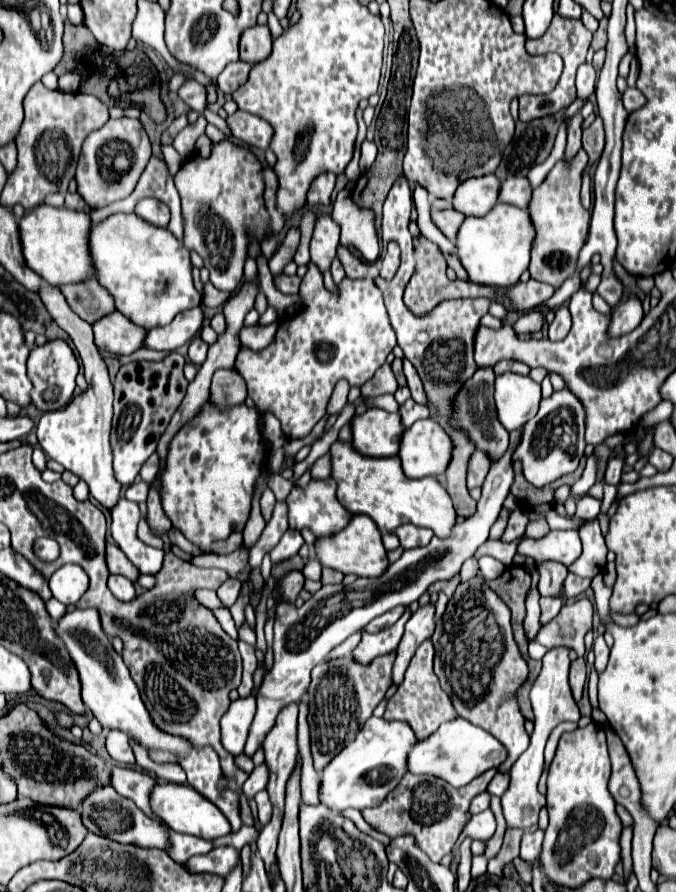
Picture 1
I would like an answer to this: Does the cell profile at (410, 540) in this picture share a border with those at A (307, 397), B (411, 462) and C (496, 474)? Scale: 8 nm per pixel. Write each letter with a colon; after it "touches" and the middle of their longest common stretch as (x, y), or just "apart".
A: apart
B: apart
C: touches (417, 546)

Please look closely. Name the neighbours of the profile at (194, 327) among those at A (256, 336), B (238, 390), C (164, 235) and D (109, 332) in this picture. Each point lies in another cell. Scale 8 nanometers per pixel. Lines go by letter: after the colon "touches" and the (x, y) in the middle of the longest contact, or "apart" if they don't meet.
A: apart
B: apart
C: touches (175, 316)
D: touches (144, 338)

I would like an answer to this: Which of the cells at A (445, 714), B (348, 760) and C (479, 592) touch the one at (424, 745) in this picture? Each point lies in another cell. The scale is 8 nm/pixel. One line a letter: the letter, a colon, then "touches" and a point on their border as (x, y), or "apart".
A: touches (438, 727)
B: touches (407, 756)
C: touches (489, 733)

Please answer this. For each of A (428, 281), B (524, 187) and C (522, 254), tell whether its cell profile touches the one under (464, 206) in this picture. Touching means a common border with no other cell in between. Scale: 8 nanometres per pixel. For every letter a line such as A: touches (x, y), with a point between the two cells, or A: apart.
A: apart
B: touches (499, 191)
C: touches (485, 214)

